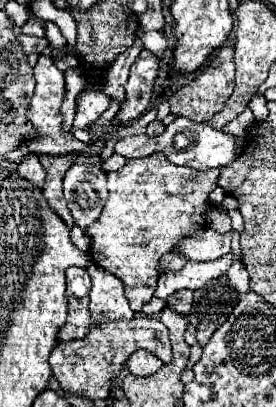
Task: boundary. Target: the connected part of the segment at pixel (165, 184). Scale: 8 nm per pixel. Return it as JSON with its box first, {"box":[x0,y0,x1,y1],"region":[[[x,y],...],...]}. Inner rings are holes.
{"box":[87,156,219,312],"region":[[[147,156],[139,160],[127,160],[127,164],[117,172],[107,172],[107,188],[109,200],[101,216],[87,228],[91,236],[91,258],[97,266],[105,268],[107,272],[115,274],[123,286],[125,296],[131,304],[133,312],[141,312],[141,306],[153,298],[157,276],[159,276],[159,260],[163,254],[171,252],[183,236],[191,236],[191,232],[205,226],[205,212],[209,208],[209,192],[217,186],[219,168],[215,170],[193,170],[187,166],[177,166],[167,160],[167,156]]]}

